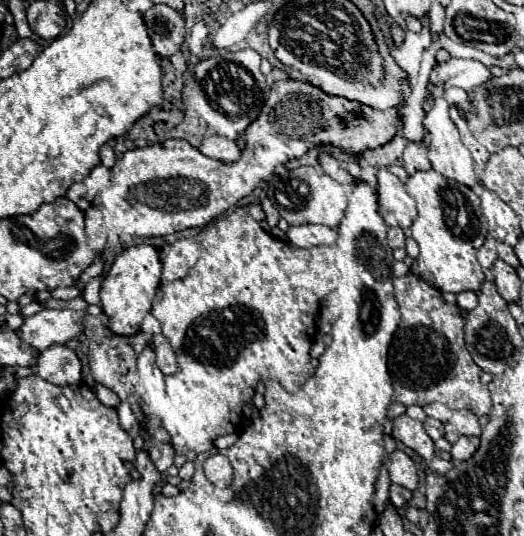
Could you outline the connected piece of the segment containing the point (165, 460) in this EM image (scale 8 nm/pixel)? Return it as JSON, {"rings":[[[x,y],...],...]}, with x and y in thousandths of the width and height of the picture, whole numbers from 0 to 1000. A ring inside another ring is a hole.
{"rings":[[[311,825],[307,828],[296,828],[288,836],[288,854],[292,854],[300,877],[315,881],[330,866],[330,858],[334,858],[334,836],[323,825],[319,828],[311,828]]]}

